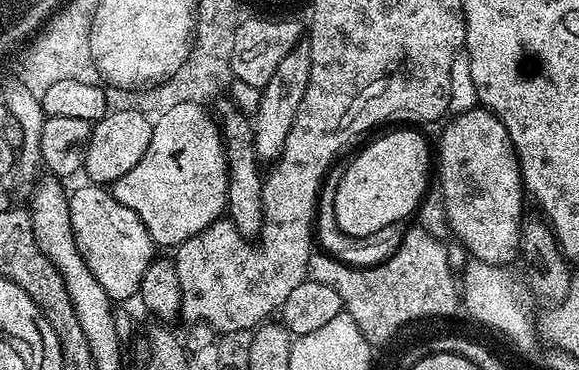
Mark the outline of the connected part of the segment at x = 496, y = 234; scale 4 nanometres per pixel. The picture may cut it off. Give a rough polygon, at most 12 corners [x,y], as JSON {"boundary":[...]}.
{"boundary":[[482,105],[439,139],[451,231],[511,265],[523,174],[505,125]]}

